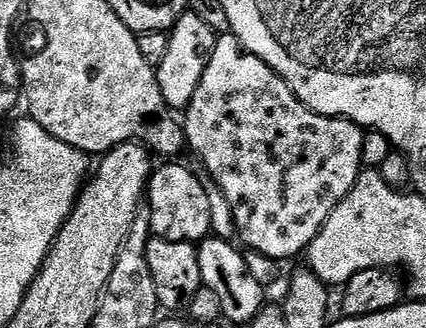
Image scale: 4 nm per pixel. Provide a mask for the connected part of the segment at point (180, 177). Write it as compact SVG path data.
M167 161L164 167L156 166L151 172L151 177L145 192L145 207L149 212L151 221L150 234L156 239L181 241L182 243L198 244L208 238L211 231L211 199L207 196L207 187L187 167L182 167L179 161Z

